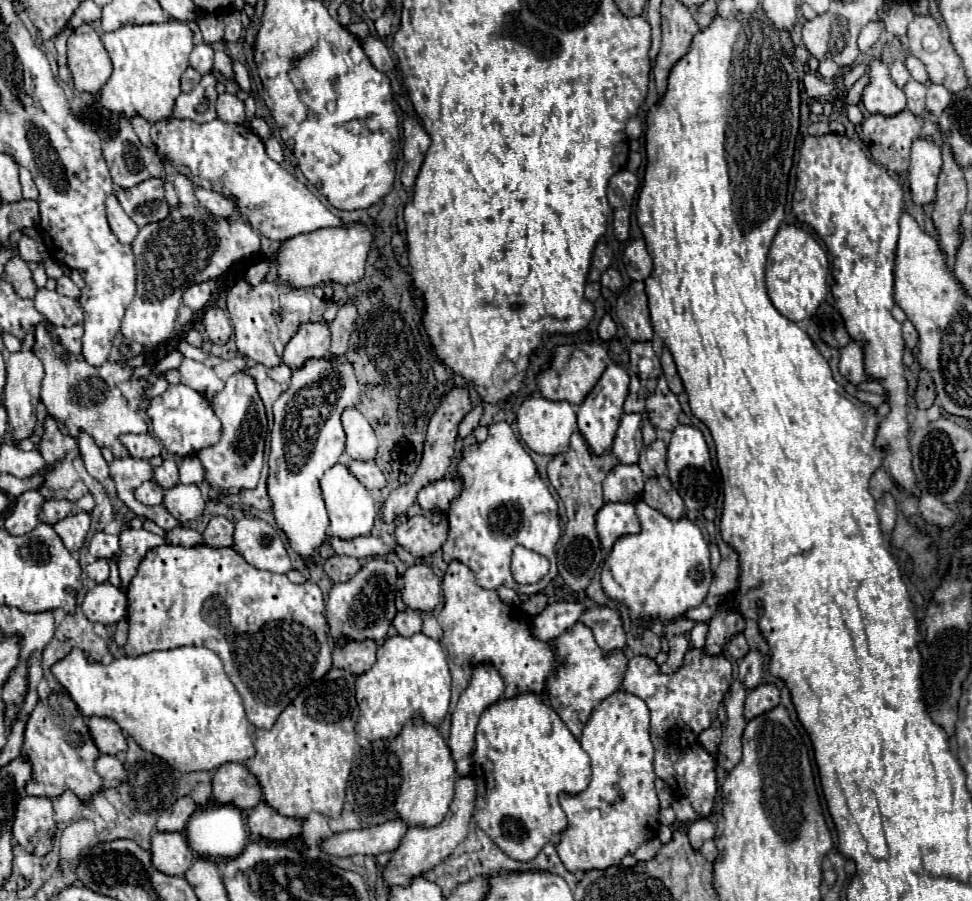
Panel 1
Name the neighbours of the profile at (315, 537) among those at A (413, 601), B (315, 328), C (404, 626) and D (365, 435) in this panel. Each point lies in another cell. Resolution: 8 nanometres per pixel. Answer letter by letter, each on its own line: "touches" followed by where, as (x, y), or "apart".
A: apart
B: touches (307, 360)
C: apart
D: touches (343, 428)

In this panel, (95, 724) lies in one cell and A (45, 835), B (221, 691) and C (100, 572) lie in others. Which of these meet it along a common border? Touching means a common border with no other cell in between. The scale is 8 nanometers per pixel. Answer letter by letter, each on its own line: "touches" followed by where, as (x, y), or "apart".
A: apart
B: touches (111, 719)
C: apart

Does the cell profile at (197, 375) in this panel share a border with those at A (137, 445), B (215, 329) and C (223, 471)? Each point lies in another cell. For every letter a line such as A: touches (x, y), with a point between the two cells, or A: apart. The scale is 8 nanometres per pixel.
A: apart
B: apart
C: touches (219, 392)

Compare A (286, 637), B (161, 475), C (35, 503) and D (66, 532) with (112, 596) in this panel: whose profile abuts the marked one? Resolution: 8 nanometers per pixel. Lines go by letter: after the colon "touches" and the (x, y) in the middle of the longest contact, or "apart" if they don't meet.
A: touches (127, 605)
B: apart
C: apart
D: apart

